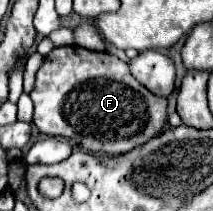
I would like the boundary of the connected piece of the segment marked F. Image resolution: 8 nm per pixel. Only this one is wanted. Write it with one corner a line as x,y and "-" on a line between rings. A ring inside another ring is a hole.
77,45
55,47
45,55
43,65
35,75
35,87
31,91
33,99
33,123
37,129
51,137
75,139
85,151
121,155
131,151
137,145
147,143
151,137
161,133
167,123
167,99
157,97
147,91
137,79
129,73
127,63
117,59
107,51
89,51

